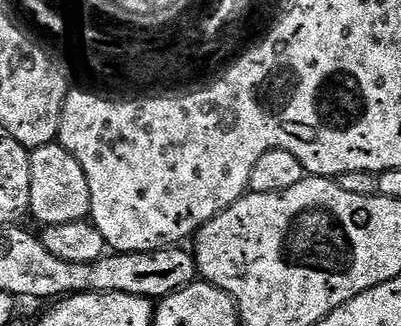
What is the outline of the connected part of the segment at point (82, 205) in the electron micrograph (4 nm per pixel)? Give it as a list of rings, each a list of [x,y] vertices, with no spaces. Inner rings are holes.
[[[59,143],[31,150],[30,213],[40,220],[41,226],[83,221],[90,214],[90,183],[86,183],[86,175],[78,159],[74,159],[74,155]]]

